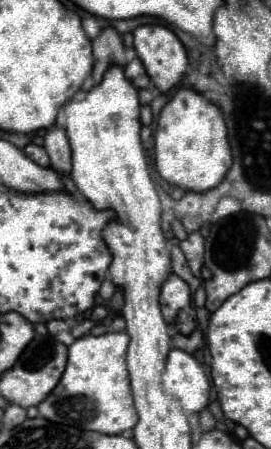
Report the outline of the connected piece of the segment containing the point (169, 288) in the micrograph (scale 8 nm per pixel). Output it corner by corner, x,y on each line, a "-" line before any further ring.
171,273
165,283
161,285
161,295
159,295
159,305
165,321
173,325
177,311
187,309
191,303
191,291
189,285
175,273

